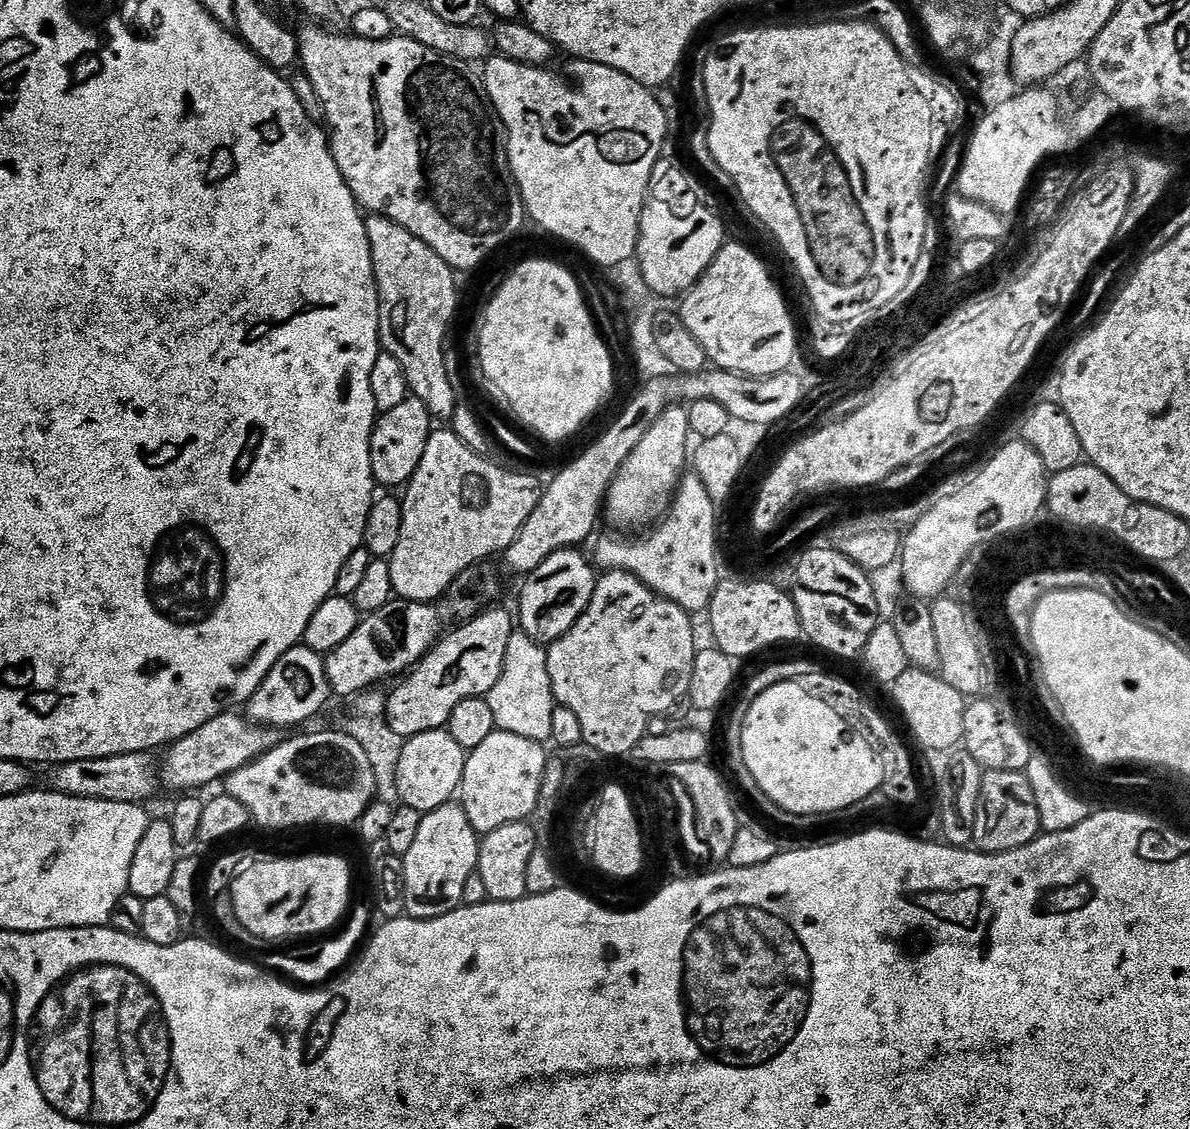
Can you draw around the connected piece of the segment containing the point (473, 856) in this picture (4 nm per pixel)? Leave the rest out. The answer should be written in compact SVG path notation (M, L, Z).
M449 802L433 812L423 813L414 846L410 846L402 858L404 910L411 919L433 920L461 907L466 878L476 872L480 841L474 826L470 826L470 818L466 818L466 810L458 802Z

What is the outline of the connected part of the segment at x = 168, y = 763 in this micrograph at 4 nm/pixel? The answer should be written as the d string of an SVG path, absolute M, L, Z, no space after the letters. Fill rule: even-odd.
M229 710L226 712L223 712L220 716L215 716L214 718L210 718L210 722L206 722L206 726L198 726L198 730L194 730L190 734L186 734L184 737L181 738L181 740L175 740L174 743L171 744L171 746L163 753L164 761L161 759L158 764L158 780L161 785L164 784L168 788L173 788L174 791L176 791L176 794L188 794L191 793L193 790L200 790L196 788L204 788L207 786L207 784L212 784L215 782L223 781L225 776L230 775L231 772L234 770L240 770L242 766L246 766L249 764L252 760L257 760L258 757L260 757L262 754L266 754L270 750L274 750L280 743L284 741L286 738L285 733L281 731L281 729L278 728L265 728L263 724L257 724L247 718L245 718L243 715L235 716L237 713L235 711Z

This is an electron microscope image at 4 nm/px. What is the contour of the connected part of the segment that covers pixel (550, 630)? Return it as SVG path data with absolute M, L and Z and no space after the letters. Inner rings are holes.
M575 548L558 550L550 554L550 558L546 558L546 562L538 566L538 570L529 572L523 581L525 584L520 592L518 624L526 635L539 644L547 646L562 638L562 634L566 634L566 630L570 630L570 626L574 626L574 622L582 618L586 606L590 606L598 572L593 561L589 557L587 560L582 553L583 551Z

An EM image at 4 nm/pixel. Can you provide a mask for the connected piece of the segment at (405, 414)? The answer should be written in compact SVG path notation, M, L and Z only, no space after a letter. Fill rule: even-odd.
M409 395L406 402L399 406L394 406L394 410L386 410L376 417L376 425L372 428L370 438L370 466L372 467L372 479L377 485L380 484L384 490L394 490L390 488L403 489L411 480L414 470L418 470L418 462L422 462L422 454L426 454L426 442L434 431L434 417L430 410L426 410L426 402L422 402L418 397Z

